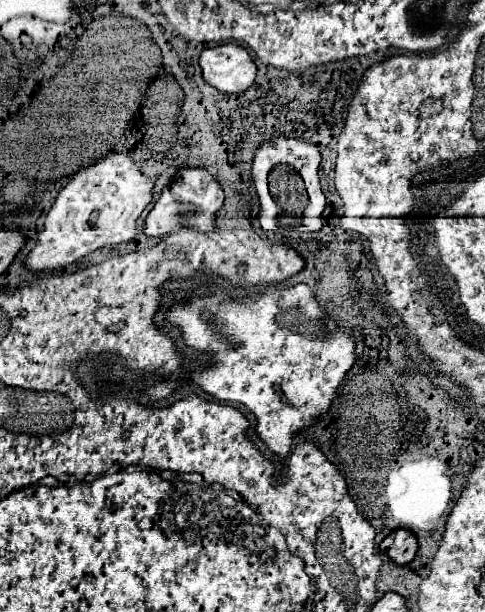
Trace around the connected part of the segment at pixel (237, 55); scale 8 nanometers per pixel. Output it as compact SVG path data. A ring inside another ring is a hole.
M225 43L201 53L203 79L221 93L241 93L255 83L255 63L249 53L235 43Z

